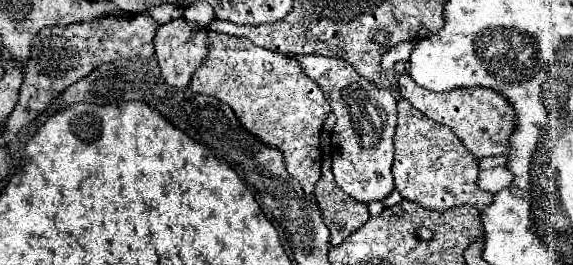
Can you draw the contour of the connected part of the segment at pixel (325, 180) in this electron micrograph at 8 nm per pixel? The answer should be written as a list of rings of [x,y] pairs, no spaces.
[[[323,158],[321,178],[315,184],[315,200],[321,210],[323,222],[331,230],[331,246],[339,246],[349,234],[369,220],[369,210],[363,202],[347,196],[333,178],[331,158]]]

